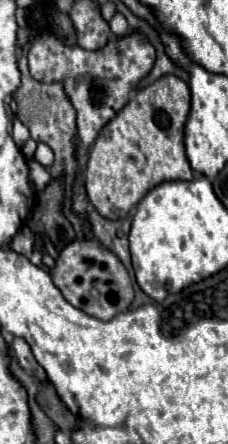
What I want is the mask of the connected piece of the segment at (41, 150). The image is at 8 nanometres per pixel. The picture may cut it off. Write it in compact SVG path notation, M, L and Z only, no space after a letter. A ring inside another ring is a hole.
M38 143L38 149L36 149L34 157L36 157L46 169L50 169L50 163L52 163L52 159L54 159L54 151L50 151L50 147L48 147L46 143Z

